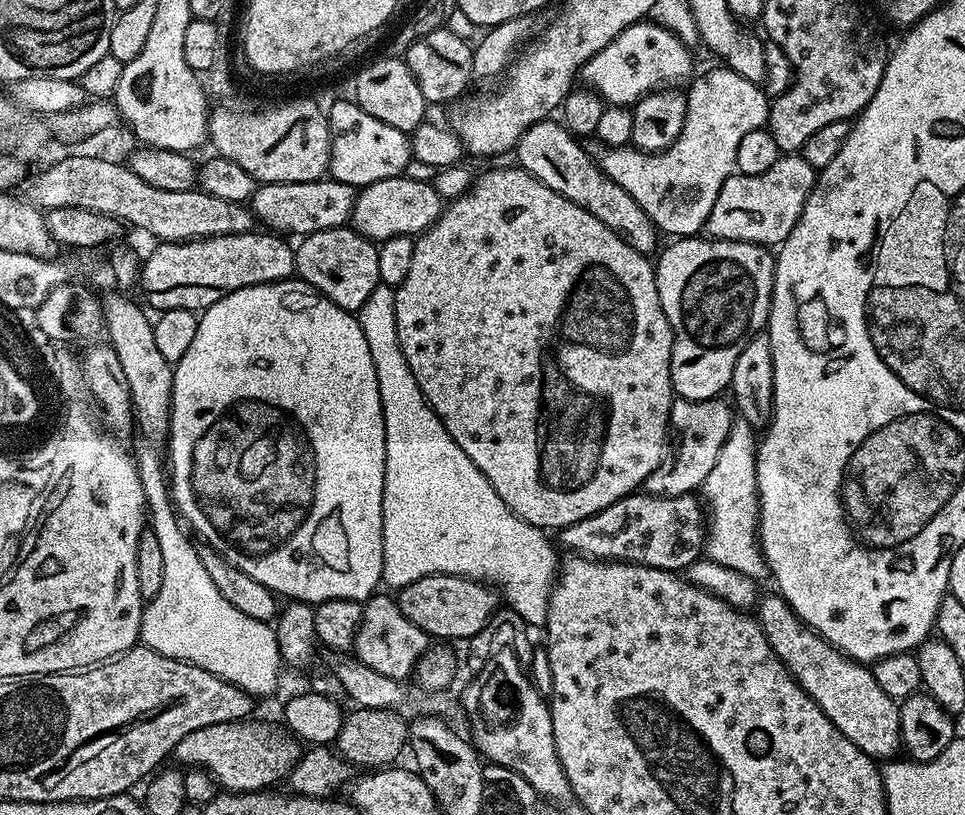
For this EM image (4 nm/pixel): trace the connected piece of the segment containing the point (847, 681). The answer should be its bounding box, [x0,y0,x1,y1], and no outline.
[754,595,902,762]

